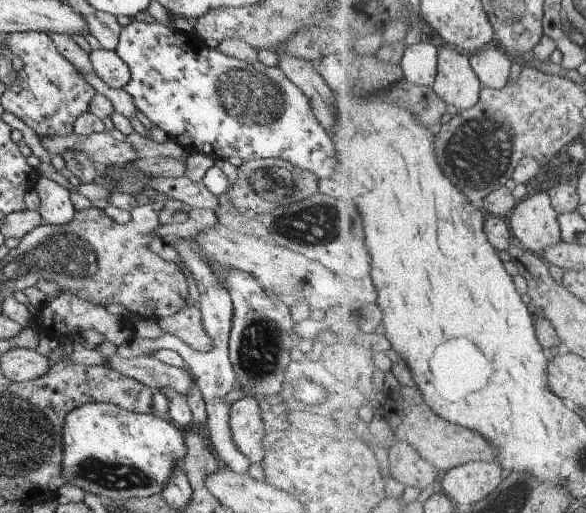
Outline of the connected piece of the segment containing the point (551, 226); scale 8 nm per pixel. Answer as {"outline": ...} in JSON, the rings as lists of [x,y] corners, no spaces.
{"outline":[[[542,190],[520,201],[508,224],[520,245],[543,258],[543,251],[561,240],[559,214],[551,195]]]}

